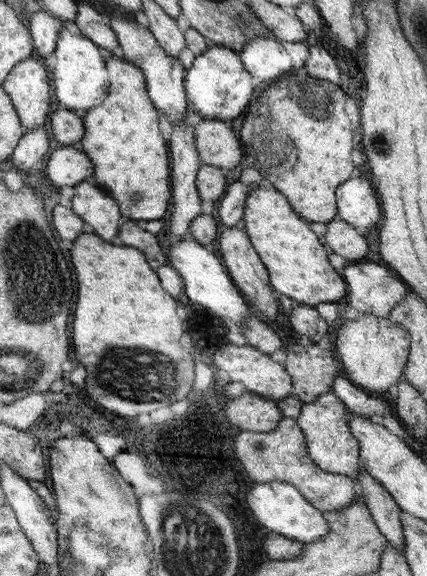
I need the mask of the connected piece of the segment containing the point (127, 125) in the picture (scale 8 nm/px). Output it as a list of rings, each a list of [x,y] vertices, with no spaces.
[[[112,56],[108,69],[112,69],[112,97],[84,115],[86,133],[79,148],[96,161],[94,179],[116,197],[126,219],[165,220],[171,205],[171,165],[167,141],[158,128],[158,109],[149,98],[140,68],[125,57]]]

